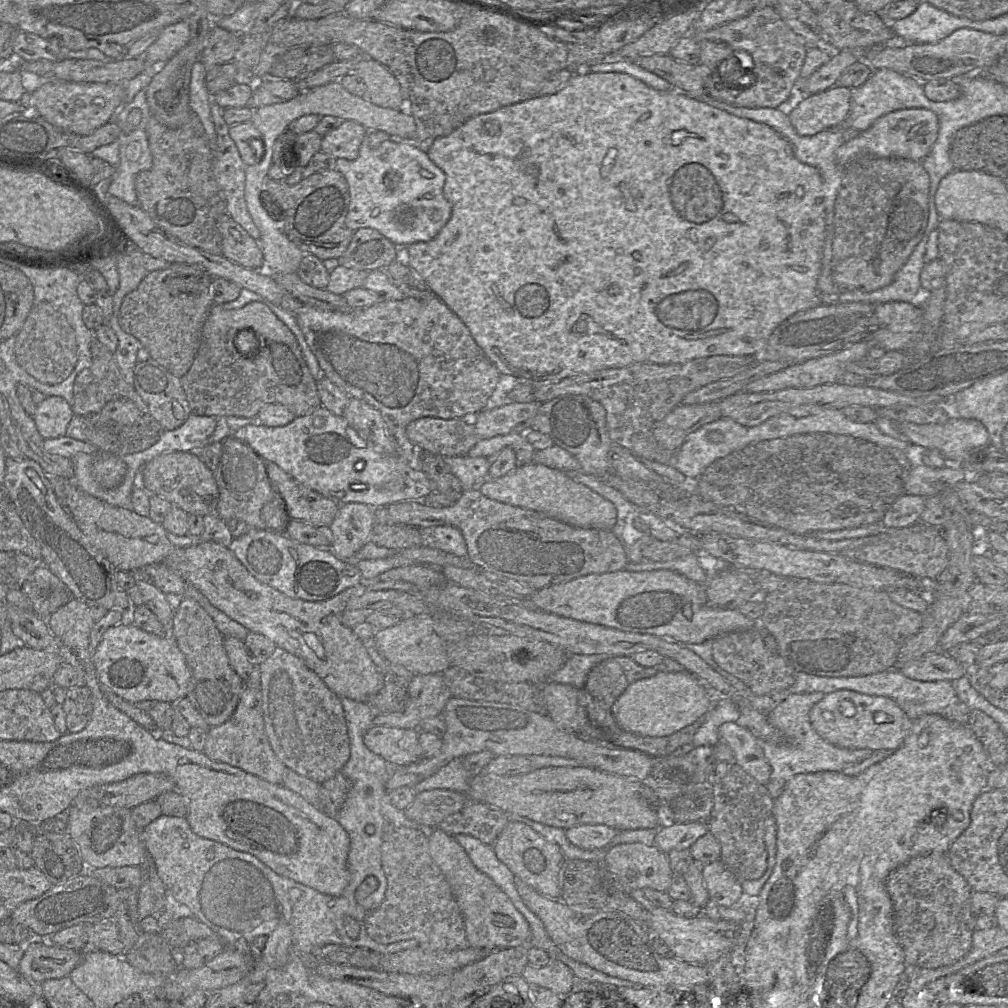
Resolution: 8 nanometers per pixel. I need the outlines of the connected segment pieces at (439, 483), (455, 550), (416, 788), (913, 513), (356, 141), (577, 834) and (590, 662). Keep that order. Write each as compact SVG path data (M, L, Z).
M423 451L420 468L432 481L435 491L446 495L452 502L460 498L461 484L441 455Z
M454 526L420 528L423 546L467 557L467 545L461 531Z
M463 757L451 760L435 774L412 786L414 795L433 789L452 790L468 796L469 779L472 775L464 767Z
M903 493L886 511L882 526L884 528L902 528L921 521L925 499L923 496Z
M343 120L335 129L322 136L320 151L333 158L355 160L368 130L353 120Z
M583 824L565 830L567 839L585 850L607 846L617 833L618 830L604 824Z
M570 654L565 664L551 676L551 681L577 689L586 685L589 673L606 657L605 654Z

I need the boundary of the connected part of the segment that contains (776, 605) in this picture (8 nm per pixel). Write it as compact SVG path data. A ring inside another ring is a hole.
M788 578L778 589L764 596L764 611L758 623L775 638L778 653L797 672L824 677L856 677L892 669L903 643L920 629L923 619L924 614L893 602L886 590Z

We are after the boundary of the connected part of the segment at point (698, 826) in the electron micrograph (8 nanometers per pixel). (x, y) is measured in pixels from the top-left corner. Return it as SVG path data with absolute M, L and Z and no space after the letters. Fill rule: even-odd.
M708 821L661 826L654 838L654 846L666 854L672 850L685 850L708 832Z

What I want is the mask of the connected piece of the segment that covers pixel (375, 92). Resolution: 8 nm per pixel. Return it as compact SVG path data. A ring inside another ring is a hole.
M362 56L354 72L365 84L362 98L384 108L403 109L405 102L397 78L383 64Z

